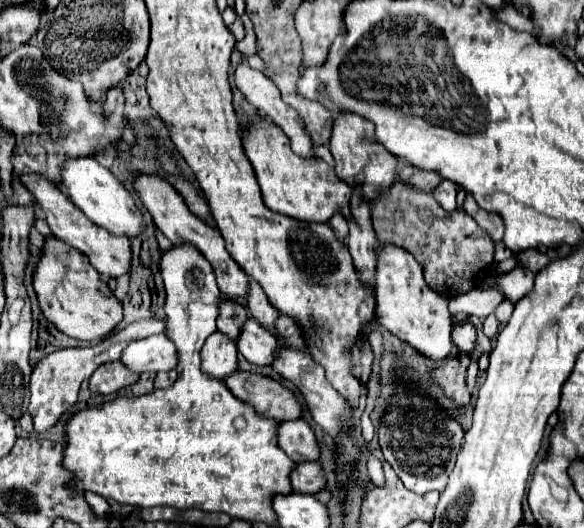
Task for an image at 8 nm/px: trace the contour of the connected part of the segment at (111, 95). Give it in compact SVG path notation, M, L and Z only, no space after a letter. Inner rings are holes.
M114 87L114 89L110 89L108 91L108 95L106 95L106 101L104 101L104 105L102 105L102 109L104 109L104 115L108 115L110 111L114 111L118 105L122 105L124 103L124 95L122 95L122 89L120 87Z

